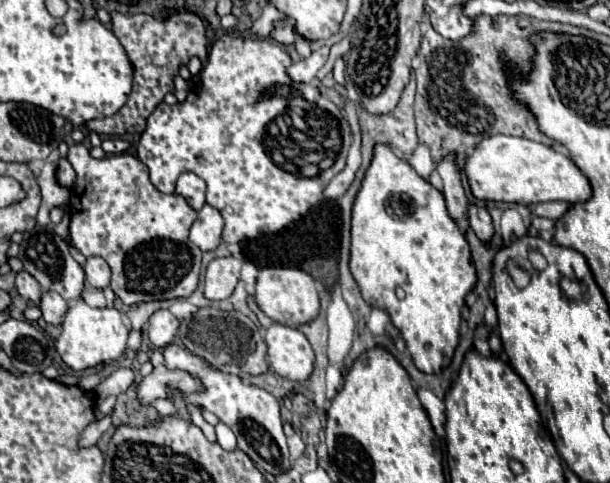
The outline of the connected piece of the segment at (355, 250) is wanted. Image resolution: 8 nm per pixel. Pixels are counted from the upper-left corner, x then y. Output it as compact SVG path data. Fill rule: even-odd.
M374 145L370 167L366 169L360 191L354 199L350 233L350 271L362 291L362 297L370 305L388 311L392 323L400 329L416 367L424 373L438 373L454 355L464 297L476 283L468 241L456 221L450 217L444 195L430 181L420 177L406 159L396 155L390 145ZM396 285L404 287L404 299L396 297Z

